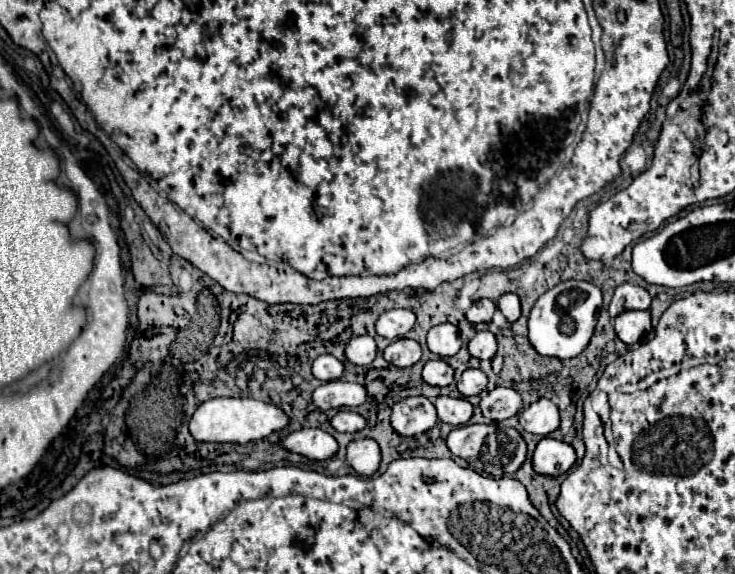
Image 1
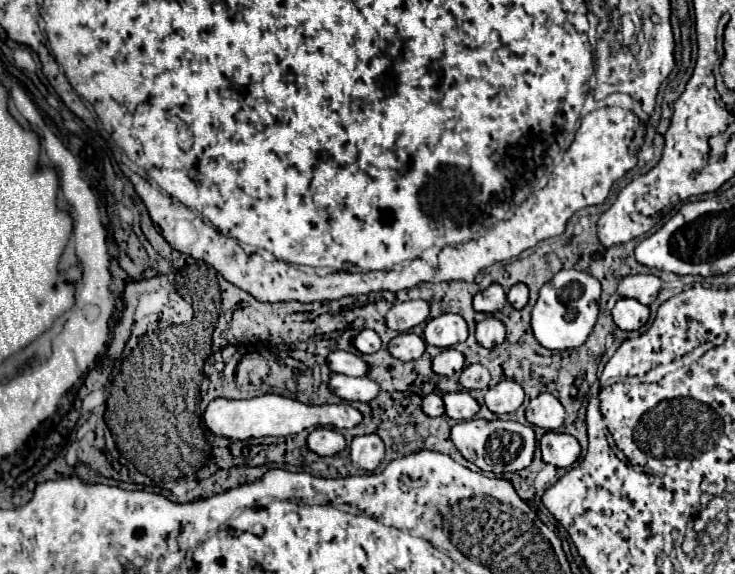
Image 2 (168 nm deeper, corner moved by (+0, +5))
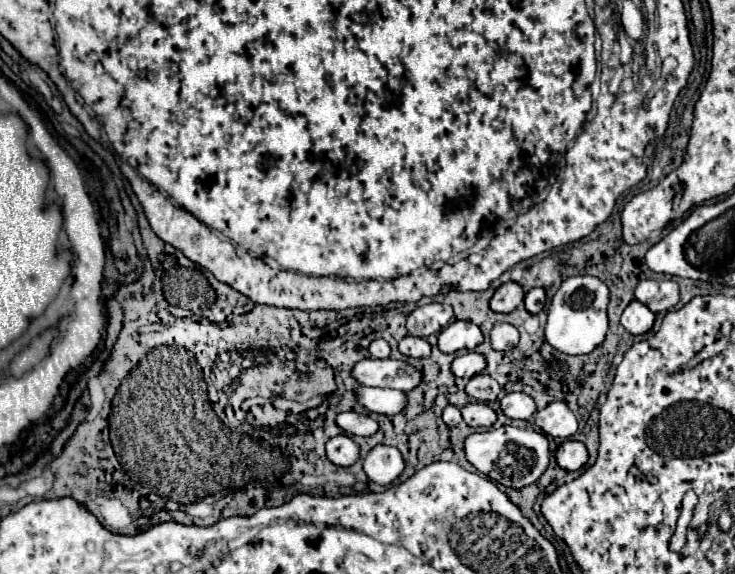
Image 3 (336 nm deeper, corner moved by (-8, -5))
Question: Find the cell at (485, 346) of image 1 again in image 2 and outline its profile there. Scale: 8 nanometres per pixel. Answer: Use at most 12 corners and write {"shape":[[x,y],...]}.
{"shape":[[496,317],[476,325],[476,339],[492,349],[506,337],[506,327]]}

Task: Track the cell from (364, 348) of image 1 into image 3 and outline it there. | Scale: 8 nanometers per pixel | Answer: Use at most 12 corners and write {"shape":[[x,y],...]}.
{"shape":[[384,339],[370,343],[370,355],[376,359],[390,357],[390,345]]}

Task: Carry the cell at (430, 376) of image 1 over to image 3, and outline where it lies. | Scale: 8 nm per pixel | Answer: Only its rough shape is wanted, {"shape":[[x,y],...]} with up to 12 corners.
{"shape":[[470,351],[452,361],[456,377],[470,377],[482,373],[484,357]]}

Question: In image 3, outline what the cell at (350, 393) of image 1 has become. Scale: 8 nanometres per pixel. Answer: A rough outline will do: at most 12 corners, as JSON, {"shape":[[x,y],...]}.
{"shape":[[358,387],[358,405],[382,415],[406,407],[406,395],[396,389]]}

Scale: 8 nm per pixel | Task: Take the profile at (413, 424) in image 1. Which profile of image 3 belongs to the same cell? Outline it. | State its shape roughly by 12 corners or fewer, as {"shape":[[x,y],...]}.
{"shape":[[454,405],[442,411],[442,421],[456,427],[462,421],[460,409]]}

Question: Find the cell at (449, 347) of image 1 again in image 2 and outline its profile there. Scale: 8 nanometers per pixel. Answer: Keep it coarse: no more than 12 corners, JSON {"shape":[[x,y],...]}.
{"shape":[[446,313],[424,327],[428,345],[448,349],[466,341],[464,317]]}

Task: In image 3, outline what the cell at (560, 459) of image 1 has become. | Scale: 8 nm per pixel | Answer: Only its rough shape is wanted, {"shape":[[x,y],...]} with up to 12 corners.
{"shape":[[568,439],[556,451],[556,463],[578,471],[588,461],[580,441]]}

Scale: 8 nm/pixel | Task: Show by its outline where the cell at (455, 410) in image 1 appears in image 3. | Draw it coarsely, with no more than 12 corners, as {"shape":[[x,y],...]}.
{"shape":[[468,403],[462,417],[468,425],[492,427],[494,409],[486,403]]}

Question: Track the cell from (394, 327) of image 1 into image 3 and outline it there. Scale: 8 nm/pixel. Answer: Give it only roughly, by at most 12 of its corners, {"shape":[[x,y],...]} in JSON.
{"shape":[[442,303],[416,307],[408,319],[408,335],[428,337],[452,319]]}

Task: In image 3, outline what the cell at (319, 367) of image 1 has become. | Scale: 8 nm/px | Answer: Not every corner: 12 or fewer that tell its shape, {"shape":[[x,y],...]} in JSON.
{"shape":[[362,359],[352,377],[366,387],[410,391],[420,373],[394,359]]}

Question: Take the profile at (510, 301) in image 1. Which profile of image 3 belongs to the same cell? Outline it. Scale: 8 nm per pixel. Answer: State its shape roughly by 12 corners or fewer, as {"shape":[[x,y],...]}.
{"shape":[[532,289],[524,297],[526,311],[540,313],[546,301],[542,289]]}

